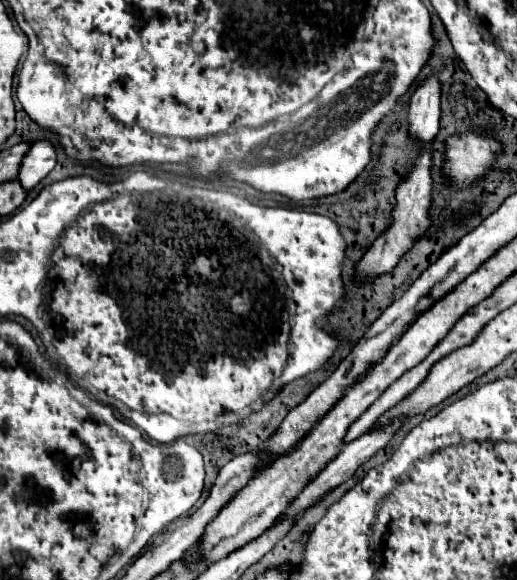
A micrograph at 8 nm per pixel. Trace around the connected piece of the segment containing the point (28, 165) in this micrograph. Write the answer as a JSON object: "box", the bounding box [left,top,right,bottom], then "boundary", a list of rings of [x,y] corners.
{"box":[18,139,56,191],"boundary":[[[42,139],[30,147],[18,179],[24,185],[24,189],[30,191],[54,169],[54,165],[56,165],[56,147],[50,139]]]}

